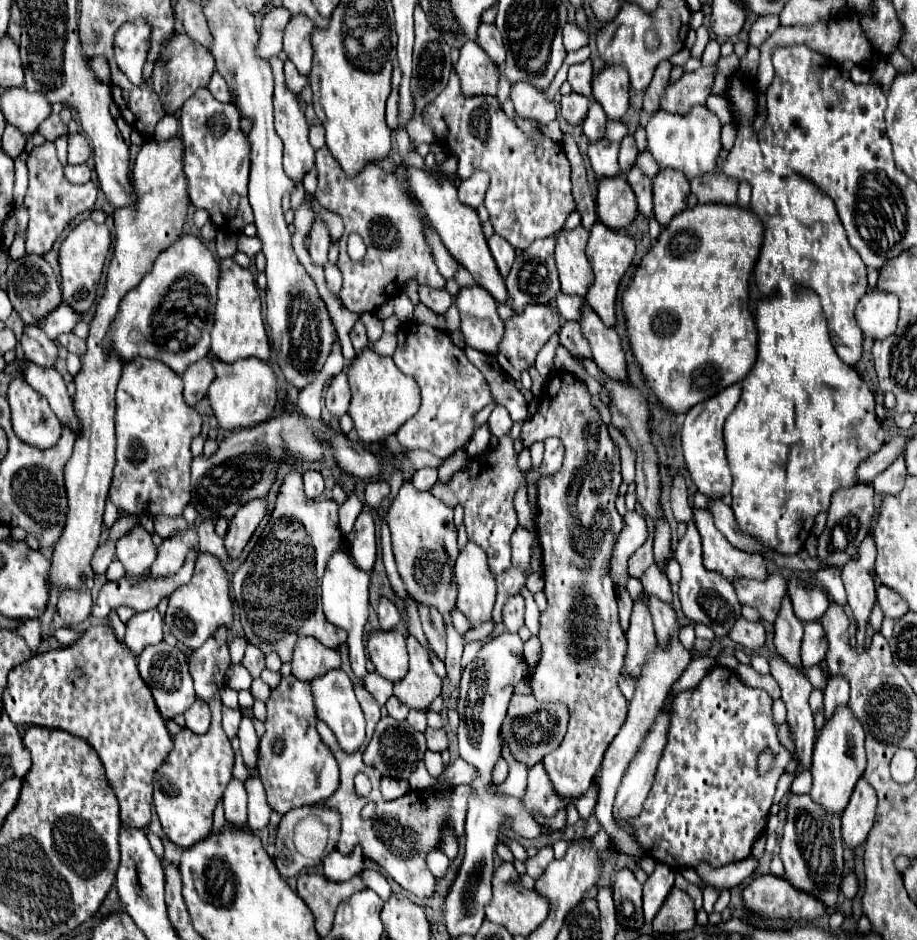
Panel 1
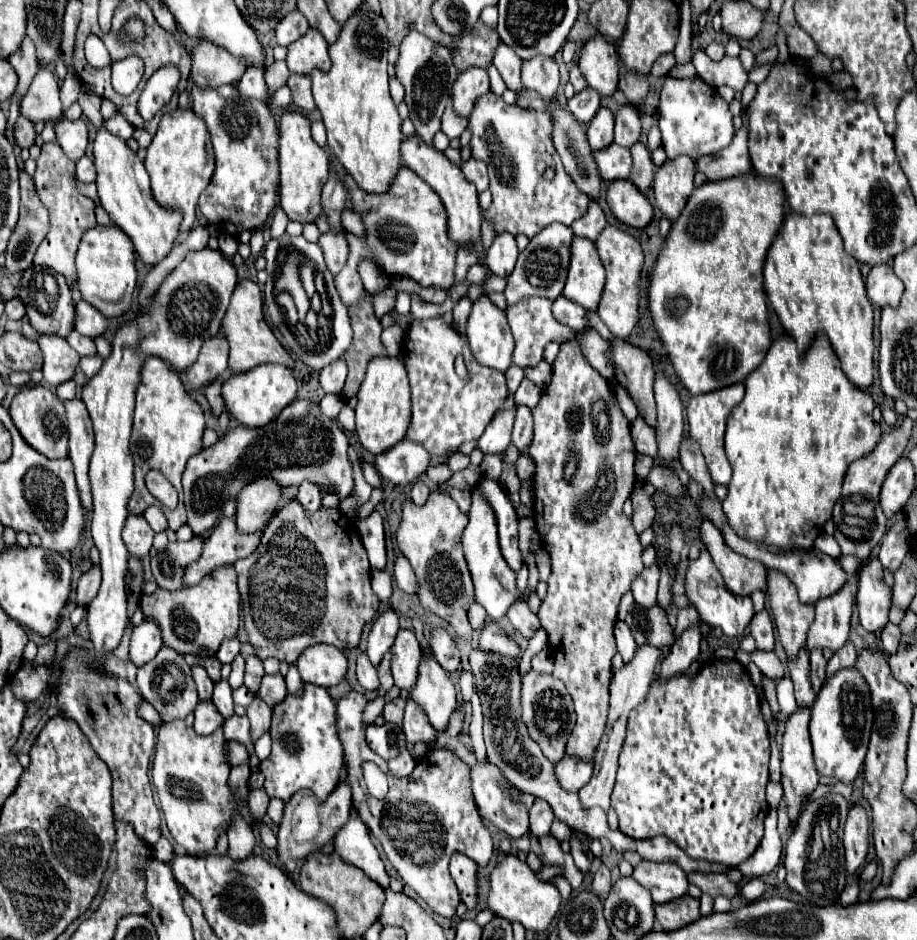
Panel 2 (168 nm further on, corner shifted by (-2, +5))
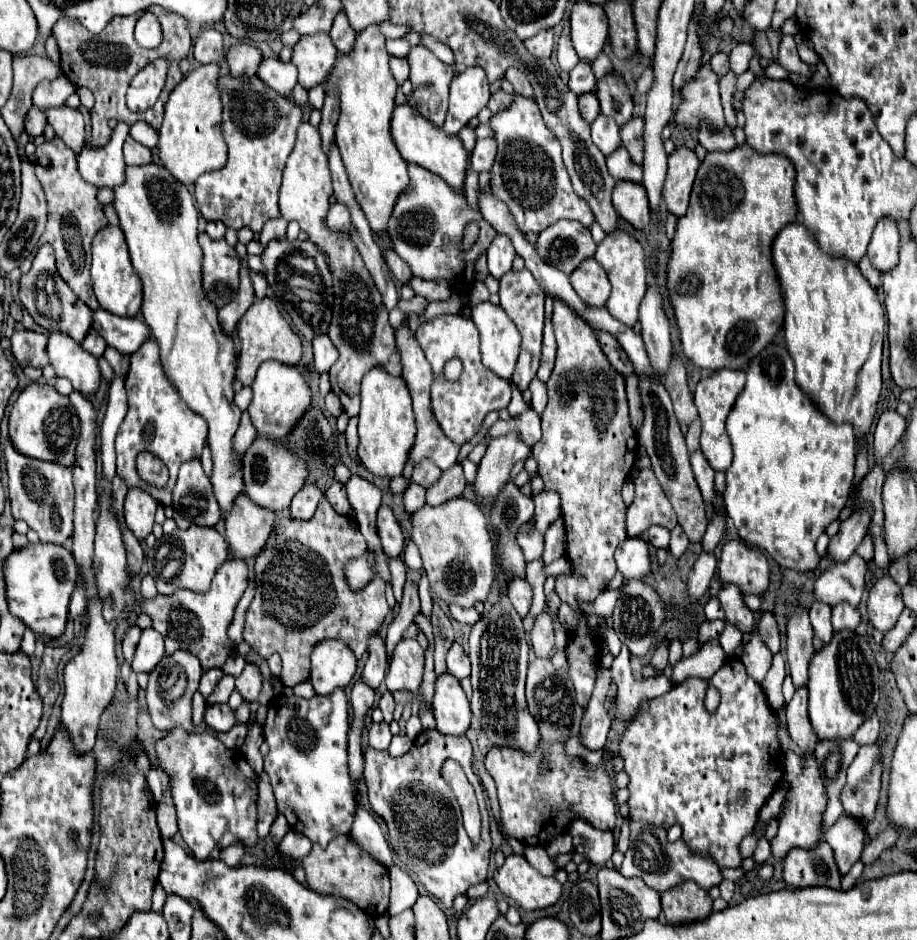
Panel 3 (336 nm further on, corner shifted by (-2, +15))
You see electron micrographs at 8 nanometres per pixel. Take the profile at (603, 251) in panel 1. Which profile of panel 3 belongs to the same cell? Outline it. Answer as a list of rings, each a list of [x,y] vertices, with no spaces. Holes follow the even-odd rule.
[[[617,230],[617,232],[605,236],[605,240],[597,246],[595,260],[603,266],[603,270],[609,276],[609,282],[613,286],[611,296],[607,300],[609,314],[613,318],[617,318],[621,324],[633,328],[639,320],[639,306],[641,306],[641,300],[643,300],[645,290],[647,290],[647,280],[645,280],[647,262],[645,262],[645,254],[643,254],[641,244],[633,236],[629,236],[627,232]]]

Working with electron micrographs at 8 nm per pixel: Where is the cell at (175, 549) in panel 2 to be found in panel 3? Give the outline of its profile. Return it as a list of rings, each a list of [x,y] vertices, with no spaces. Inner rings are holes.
[[[187,528],[187,530],[177,530],[175,538],[179,538],[183,542],[183,568],[181,568],[181,572],[171,582],[165,582],[159,576],[155,578],[159,594],[171,596],[179,588],[189,588],[193,592],[207,592],[209,584],[211,584],[211,580],[213,580],[213,576],[217,572],[217,568],[229,558],[227,540],[215,528]]]

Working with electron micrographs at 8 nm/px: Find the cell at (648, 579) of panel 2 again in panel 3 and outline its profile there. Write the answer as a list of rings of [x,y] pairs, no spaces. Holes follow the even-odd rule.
[[[627,538],[621,548],[615,550],[615,562],[617,570],[629,580],[629,578],[645,578],[651,570],[649,550],[647,544],[641,538]]]

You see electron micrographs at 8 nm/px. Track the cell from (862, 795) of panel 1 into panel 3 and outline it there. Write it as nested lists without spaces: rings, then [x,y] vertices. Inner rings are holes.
[[[841,816],[827,832],[825,842],[833,850],[833,858],[841,876],[845,876],[851,866],[861,858],[861,850],[865,846],[865,828],[855,820],[849,822],[847,816]]]

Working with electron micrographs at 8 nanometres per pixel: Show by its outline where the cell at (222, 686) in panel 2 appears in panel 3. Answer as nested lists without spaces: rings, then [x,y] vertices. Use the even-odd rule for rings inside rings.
[[[211,668],[207,672],[203,672],[203,678],[201,678],[201,684],[199,684],[199,692],[207,698],[213,688],[217,686],[217,682],[223,678],[223,670],[221,668]]]

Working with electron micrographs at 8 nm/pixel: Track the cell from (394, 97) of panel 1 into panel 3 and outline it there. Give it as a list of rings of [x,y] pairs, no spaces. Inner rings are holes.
[[[389,58],[389,64],[391,64],[391,74],[393,74],[393,78],[395,78],[395,82],[401,86],[405,80],[407,80],[407,76],[409,76],[409,64],[407,64],[407,60],[405,58]]]

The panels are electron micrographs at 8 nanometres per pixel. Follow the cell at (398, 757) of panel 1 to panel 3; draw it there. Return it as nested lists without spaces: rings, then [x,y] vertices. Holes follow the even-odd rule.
[[[379,722],[379,724],[371,724],[369,728],[369,746],[375,750],[387,750],[391,742],[391,732],[389,732],[389,724]]]

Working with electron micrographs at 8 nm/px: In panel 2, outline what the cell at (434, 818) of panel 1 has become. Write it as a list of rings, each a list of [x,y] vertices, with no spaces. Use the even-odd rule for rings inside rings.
[[[353,692],[353,694],[349,694],[349,698],[343,698],[341,700],[341,704],[337,704],[337,730],[339,730],[339,740],[341,740],[341,744],[343,744],[343,752],[345,752],[345,766],[347,766],[347,780],[349,780],[349,786],[351,786],[351,794],[353,794],[353,808],[357,810],[357,814],[359,814],[359,818],[363,820],[363,824],[367,826],[367,830],[381,842],[381,846],[383,846],[383,852],[385,852],[385,856],[389,858],[389,862],[393,864],[393,868],[399,872],[399,876],[403,878],[403,882],[407,884],[407,886],[411,886],[425,902],[427,902],[427,906],[433,910],[433,912],[437,912],[439,916],[447,916],[447,918],[451,918],[453,914],[455,914],[455,910],[457,910],[457,904],[461,902],[461,896],[459,896],[459,892],[457,892],[457,886],[455,886],[455,882],[453,882],[453,878],[449,876],[449,870],[447,870],[447,864],[449,864],[449,858],[451,858],[451,854],[453,852],[461,852],[461,854],[465,854],[465,856],[469,856],[469,858],[473,858],[479,866],[485,866],[487,862],[489,862],[489,858],[491,858],[491,852],[493,852],[493,838],[491,838],[491,832],[483,826],[483,822],[481,822],[481,818],[479,818],[479,814],[477,814],[477,808],[475,808],[475,800],[473,800],[473,792],[471,792],[471,786],[469,786],[469,766],[461,760],[461,758],[457,758],[453,752],[449,752],[449,750],[429,750],[423,758],[421,758],[421,762],[415,766],[415,770],[413,770],[413,774],[409,776],[409,778],[405,778],[405,780],[397,780],[397,778],[393,778],[393,776],[389,776],[389,770],[387,770],[387,762],[383,760],[383,758],[379,758],[379,756],[375,756],[371,750],[369,750],[369,746],[367,746],[367,742],[365,742],[365,730],[367,730],[367,724],[363,722],[363,712],[365,712],[365,708],[367,708],[367,704],[369,704],[369,698],[365,696],[365,694],[361,694],[361,692]],[[365,760],[369,760],[369,762],[375,762],[377,766],[381,766],[385,772],[387,772],[387,776],[389,776],[389,780],[391,780],[391,784],[389,784],[389,794],[387,794],[387,798],[385,800],[377,800],[377,804],[373,804],[375,800],[371,798],[371,794],[367,792],[367,786],[365,786],[365,782],[363,782],[363,772],[361,772],[361,762],[365,762]]]

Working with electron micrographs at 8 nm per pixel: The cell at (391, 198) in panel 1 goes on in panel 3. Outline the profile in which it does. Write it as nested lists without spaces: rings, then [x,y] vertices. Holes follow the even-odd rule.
[[[409,164],[409,188],[399,196],[393,216],[389,220],[389,238],[393,242],[395,252],[409,264],[413,274],[423,280],[449,280],[457,292],[469,292],[475,282],[475,262],[487,252],[491,240],[495,238],[495,230],[489,222],[483,220],[479,210],[473,210],[467,204],[465,192],[455,192],[443,178],[437,174]],[[469,222],[477,222],[481,228],[477,244],[469,252],[461,252],[459,244],[463,240],[463,230]],[[449,240],[449,244],[445,244]]]

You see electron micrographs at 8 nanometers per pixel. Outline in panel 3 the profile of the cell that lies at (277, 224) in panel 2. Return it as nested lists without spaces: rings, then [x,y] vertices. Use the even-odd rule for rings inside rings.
[[[275,218],[275,220],[269,220],[263,226],[263,232],[259,236],[259,242],[263,246],[267,246],[273,240],[285,240],[285,234],[287,234],[287,222],[283,218]]]

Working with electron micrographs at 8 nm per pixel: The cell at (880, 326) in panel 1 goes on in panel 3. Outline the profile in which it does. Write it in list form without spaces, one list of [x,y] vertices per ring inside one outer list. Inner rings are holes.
[[[883,216],[877,222],[877,226],[873,230],[873,238],[869,242],[867,256],[879,272],[887,272],[887,268],[893,268],[893,264],[897,264],[899,226],[891,216]]]

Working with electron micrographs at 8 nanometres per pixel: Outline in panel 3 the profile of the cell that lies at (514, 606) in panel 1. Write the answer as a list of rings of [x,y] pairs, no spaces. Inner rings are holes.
[[[547,612],[537,616],[533,630],[531,630],[531,642],[533,642],[533,650],[537,656],[551,658],[551,654],[555,652],[553,620],[551,620],[551,616],[547,616]]]

